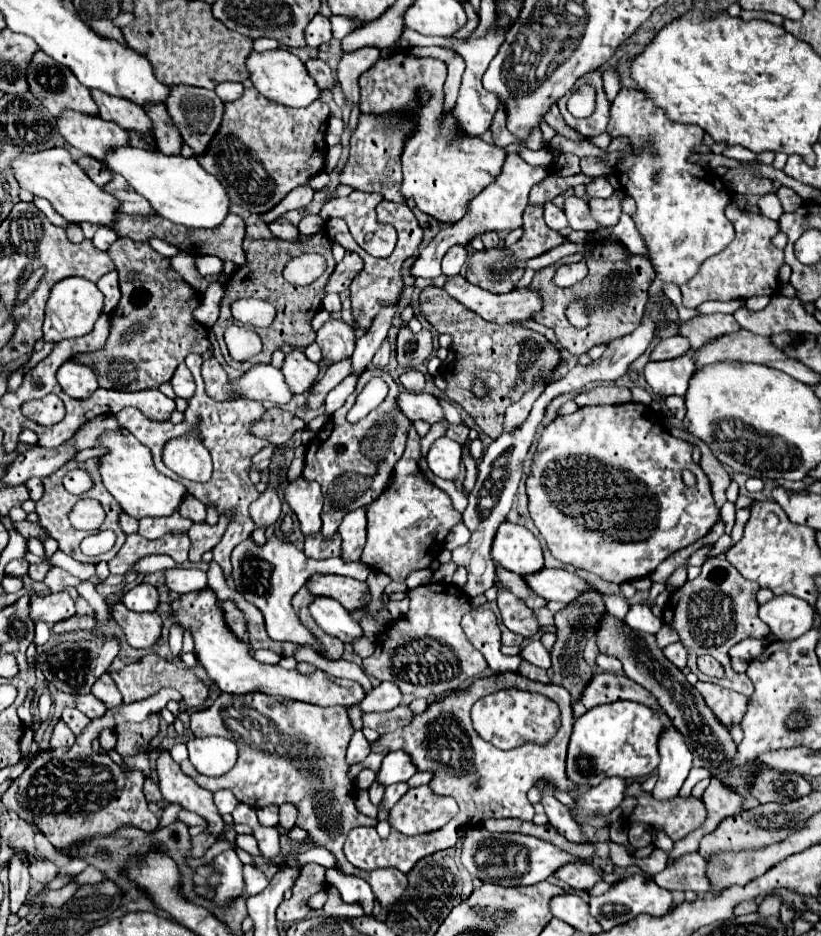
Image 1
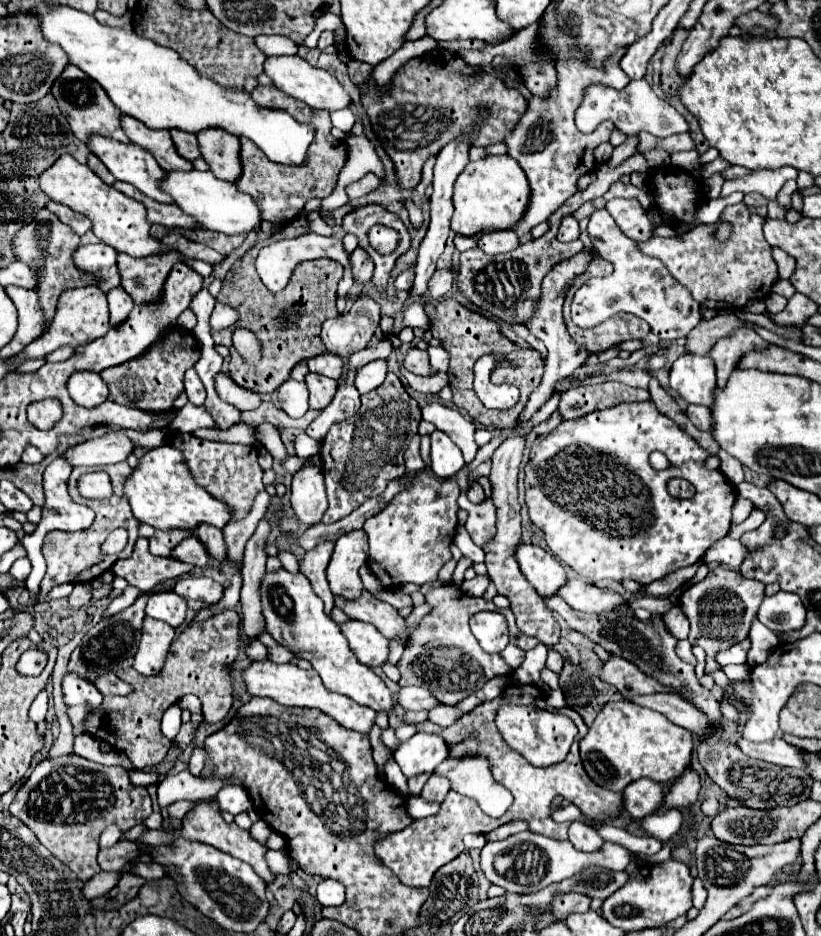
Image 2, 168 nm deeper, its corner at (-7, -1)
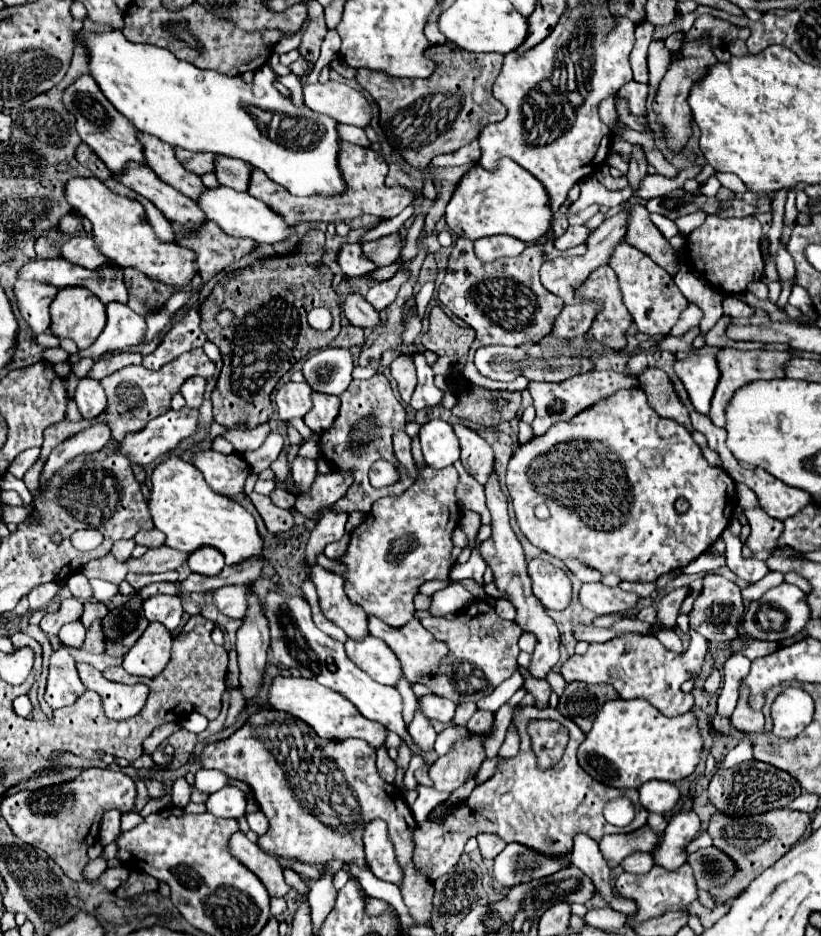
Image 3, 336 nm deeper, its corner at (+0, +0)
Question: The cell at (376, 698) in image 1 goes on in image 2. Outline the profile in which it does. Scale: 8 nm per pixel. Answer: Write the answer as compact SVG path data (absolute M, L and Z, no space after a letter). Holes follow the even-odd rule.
M406 686L406 688L400 688L398 692L398 706L402 706L404 710L430 710L438 704L438 700L430 694L428 688L422 688L422 686Z

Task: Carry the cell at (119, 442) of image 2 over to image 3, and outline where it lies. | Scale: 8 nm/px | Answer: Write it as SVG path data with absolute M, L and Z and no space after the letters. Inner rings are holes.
M183 407L179 411L167 411L157 419L149 421L139 433L131 433L119 443L119 451L141 465L149 465L159 457L173 453L183 439L189 439L199 429L199 409Z

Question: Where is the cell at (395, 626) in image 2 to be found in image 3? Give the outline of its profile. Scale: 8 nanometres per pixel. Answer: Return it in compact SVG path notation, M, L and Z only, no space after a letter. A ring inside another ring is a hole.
M369 617L369 633L373 637L379 637L383 639L391 651L397 655L397 659L401 661L403 665L403 671L405 671L405 677L411 685L419 683L421 677L435 677L439 673L439 665L441 665L441 659L449 653L447 651L447 645L443 641L437 641L419 621L411 621L409 625L401 627L401 629L393 629L389 625L385 625L381 619L375 619L375 617Z

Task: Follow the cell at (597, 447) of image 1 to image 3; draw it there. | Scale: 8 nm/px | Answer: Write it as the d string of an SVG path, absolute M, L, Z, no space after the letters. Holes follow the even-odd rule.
M625 389L625 391L615 391L611 397L603 399L603 401L597 401L593 407L587 407L585 411L581 411L581 415L575 415L571 421L565 421L565 423L555 423L545 435L537 437L537 439L531 439L529 443L525 445L519 445L519 449L515 451L515 455L511 457L509 465L507 465L507 477L505 477L505 483L507 483L507 489L509 489L509 495L511 495L511 503L513 503L513 509L515 509L515 517L517 517L517 525L521 529L521 533L535 545L539 547L541 551L557 557L557 559L565 559L565 557L577 557L579 561L587 563L589 567L597 569L599 573L607 575L607 573L613 573L617 575L621 581L639 581L639 583L645 583L645 581L655 581L657 577L665 575L665 573L671 573L671 571L677 571L677 569L683 569L687 563L691 563L693 559L697 559L701 553L705 553L715 541L717 537L727 529L727 525L731 523L731 517L733 517L733 511L737 507L737 495L735 495L735 481L729 479L729 475L725 475L725 471L721 467L711 467L707 463L707 459L703 457L701 453L701 447L693 441L691 433L679 425L677 421L673 419L663 419L659 417L649 401L647 401L647 395L643 389ZM679 497L685 497L689 501L689 511L685 515L679 515L675 511L675 501ZM539 503L545 503L551 511L551 519L537 519L535 517L535 507Z

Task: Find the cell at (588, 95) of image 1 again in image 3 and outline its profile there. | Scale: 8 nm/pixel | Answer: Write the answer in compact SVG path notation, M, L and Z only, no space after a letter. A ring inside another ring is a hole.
M629 81L619 89L619 95L629 101L629 109L633 115L645 115L645 99L647 99L647 85Z

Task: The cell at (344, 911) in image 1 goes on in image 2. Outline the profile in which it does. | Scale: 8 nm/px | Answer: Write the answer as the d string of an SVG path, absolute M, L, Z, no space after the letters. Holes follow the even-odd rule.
M322 880L318 884L316 898L322 906L340 906L344 902L344 886L334 880Z

